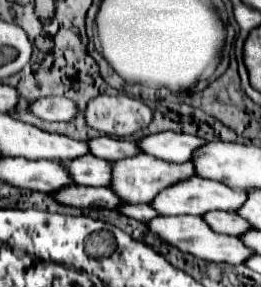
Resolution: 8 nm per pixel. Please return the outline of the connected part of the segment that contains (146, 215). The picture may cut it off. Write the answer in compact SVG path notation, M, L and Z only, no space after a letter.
M125 203L125 207L119 207L119 211L123 215L127 215L127 217L133 217L137 221L143 221L143 223L149 223L151 219L155 219L159 215L151 205L145 207L145 205L129 205L129 203Z

